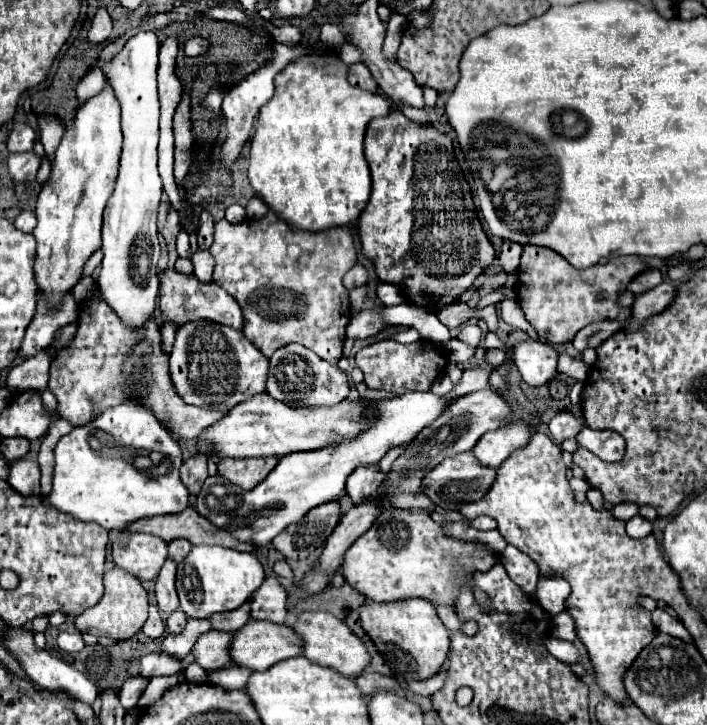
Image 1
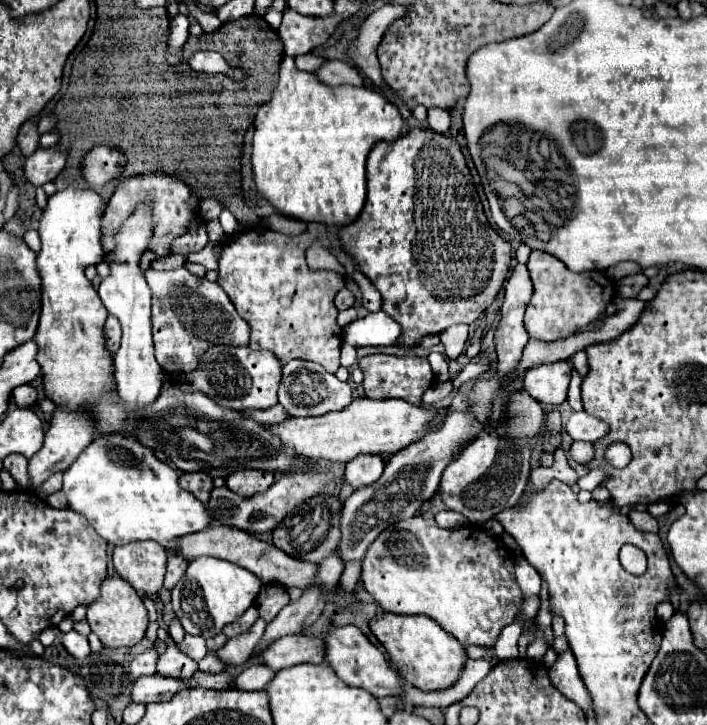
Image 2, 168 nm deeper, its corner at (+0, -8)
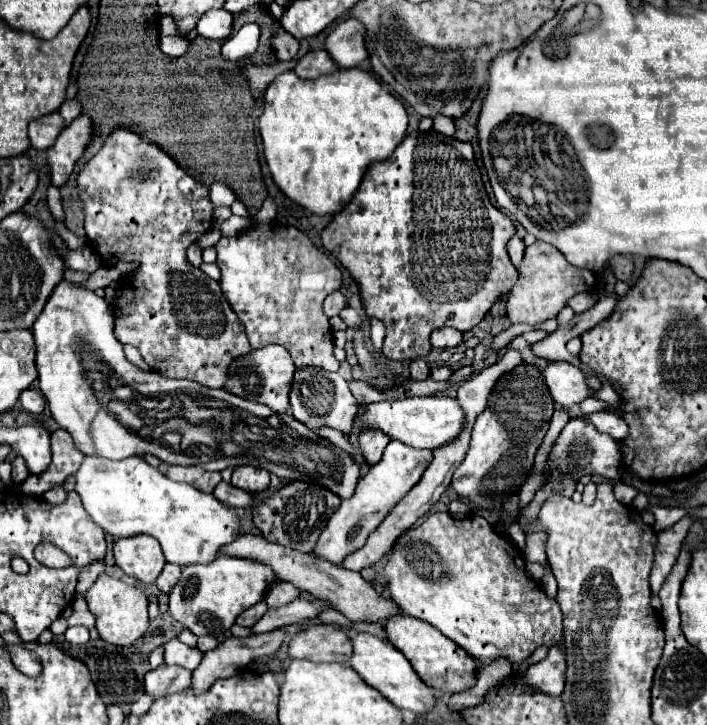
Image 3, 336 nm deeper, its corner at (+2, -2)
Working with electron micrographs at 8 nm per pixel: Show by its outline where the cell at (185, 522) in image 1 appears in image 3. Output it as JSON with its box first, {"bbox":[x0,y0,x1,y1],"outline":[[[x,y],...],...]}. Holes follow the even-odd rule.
{"bbox":[224,534,402,622],"outline":[[[242,534],[232,544],[228,544],[228,548],[224,548],[224,554],[258,560],[258,562],[272,566],[272,570],[276,572],[276,576],[280,580],[296,584],[296,588],[310,592],[314,598],[328,600],[338,612],[342,612],[352,622],[384,622],[390,616],[396,616],[402,612],[394,600],[380,596],[374,590],[374,586],[370,582],[366,582],[358,572],[346,570],[328,560],[320,560],[312,554],[300,554],[292,548],[284,548],[280,544],[270,544],[262,536],[244,536]]]}

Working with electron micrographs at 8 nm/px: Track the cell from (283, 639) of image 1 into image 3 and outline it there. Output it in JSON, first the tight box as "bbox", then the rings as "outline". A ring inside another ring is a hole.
{"bbox":[288,624,352,662],"outline":[[[316,624],[302,632],[298,632],[288,648],[292,658],[306,658],[310,662],[348,662],[352,656],[352,640],[350,636],[332,624]]]}

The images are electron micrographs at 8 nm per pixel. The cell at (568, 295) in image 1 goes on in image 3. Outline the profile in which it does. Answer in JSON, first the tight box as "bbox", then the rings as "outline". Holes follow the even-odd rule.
{"bbox":[508,240,596,324],"outline":[[[536,240],[532,246],[526,248],[524,260],[518,266],[518,282],[512,286],[508,294],[508,318],[512,324],[526,322],[526,324],[540,324],[548,318],[556,318],[558,312],[566,306],[566,300],[574,294],[586,292],[596,284],[596,274],[590,270],[576,268],[566,262],[562,252],[558,252],[554,246]]]}

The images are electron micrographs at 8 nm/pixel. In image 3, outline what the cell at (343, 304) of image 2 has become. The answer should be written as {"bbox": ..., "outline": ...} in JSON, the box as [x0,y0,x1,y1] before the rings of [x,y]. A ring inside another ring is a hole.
{"bbox":[324,292,346,318],"outline":[[[332,292],[332,294],[324,300],[324,314],[326,314],[328,318],[338,316],[344,306],[346,306],[346,298],[342,296],[342,292]]]}

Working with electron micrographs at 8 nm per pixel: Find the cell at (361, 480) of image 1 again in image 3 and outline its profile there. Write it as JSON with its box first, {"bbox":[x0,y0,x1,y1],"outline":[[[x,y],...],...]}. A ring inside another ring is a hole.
{"bbox":[358,428,390,464],"outline":[[[364,428],[364,432],[358,438],[358,448],[364,450],[364,456],[370,464],[376,464],[376,462],[380,462],[382,452],[388,446],[388,442],[390,442],[390,438],[384,432],[374,430],[374,428]]]}

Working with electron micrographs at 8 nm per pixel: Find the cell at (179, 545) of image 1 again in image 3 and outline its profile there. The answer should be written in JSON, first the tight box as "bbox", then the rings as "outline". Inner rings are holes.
{"bbox":[156,564,180,594],"outline":[[[166,564],[164,566],[164,570],[162,570],[162,574],[158,576],[158,580],[156,580],[156,586],[160,588],[160,592],[164,592],[164,594],[168,594],[172,588],[174,588],[174,584],[178,582],[178,578],[180,578],[180,566],[176,566],[176,564]]]}

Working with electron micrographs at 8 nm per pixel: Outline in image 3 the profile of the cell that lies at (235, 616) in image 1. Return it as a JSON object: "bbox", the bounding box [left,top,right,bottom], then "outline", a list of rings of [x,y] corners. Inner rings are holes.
{"bbox":[236,602,268,628],"outline":[[[258,602],[258,604],[254,604],[252,608],[248,608],[246,612],[240,614],[238,620],[236,620],[236,624],[252,628],[252,626],[254,626],[254,624],[256,624],[264,614],[266,614],[266,610],[268,610],[268,604],[266,604],[266,602]]]}

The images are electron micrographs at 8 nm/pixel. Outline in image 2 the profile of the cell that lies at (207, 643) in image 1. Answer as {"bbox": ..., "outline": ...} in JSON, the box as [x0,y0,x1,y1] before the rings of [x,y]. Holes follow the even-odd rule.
{"bbox":[216,618,266,668],"outline":[[[258,618],[248,632],[230,638],[220,650],[216,650],[218,660],[224,662],[228,668],[236,668],[236,666],[246,664],[250,660],[256,644],[264,636],[264,630],[266,630],[266,622],[262,622],[262,618]]]}

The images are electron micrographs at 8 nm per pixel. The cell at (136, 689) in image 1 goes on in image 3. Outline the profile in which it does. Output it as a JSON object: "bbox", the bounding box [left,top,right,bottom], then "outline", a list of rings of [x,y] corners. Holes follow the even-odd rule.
{"bbox":[144,664,192,698],"outline":[[[162,664],[156,670],[148,672],[146,680],[144,680],[146,694],[150,694],[154,698],[184,692],[190,688],[190,684],[192,684],[190,670],[186,670],[182,666],[168,666],[168,664]]]}

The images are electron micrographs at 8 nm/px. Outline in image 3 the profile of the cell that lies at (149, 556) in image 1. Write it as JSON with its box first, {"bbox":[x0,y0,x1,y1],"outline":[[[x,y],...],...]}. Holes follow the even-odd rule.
{"bbox":[114,534,166,584],"outline":[[[146,534],[116,540],[114,558],[128,576],[146,584],[154,582],[166,564],[158,540]]]}

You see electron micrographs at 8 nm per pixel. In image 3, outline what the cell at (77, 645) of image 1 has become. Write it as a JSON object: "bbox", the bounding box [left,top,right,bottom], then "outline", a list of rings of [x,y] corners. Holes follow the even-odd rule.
{"bbox":[64,626,90,644],"outline":[[[68,626],[64,636],[70,644],[86,644],[90,640],[90,634],[88,634],[86,626]]]}

